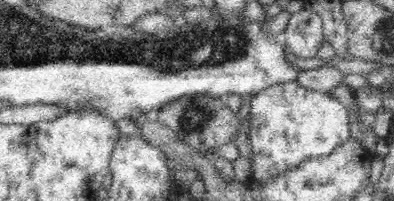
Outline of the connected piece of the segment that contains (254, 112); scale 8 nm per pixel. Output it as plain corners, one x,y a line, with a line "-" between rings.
297,82
272,85
251,96
249,138
253,152
252,182
263,185
308,159
332,154
351,138
348,110
330,93
306,88

